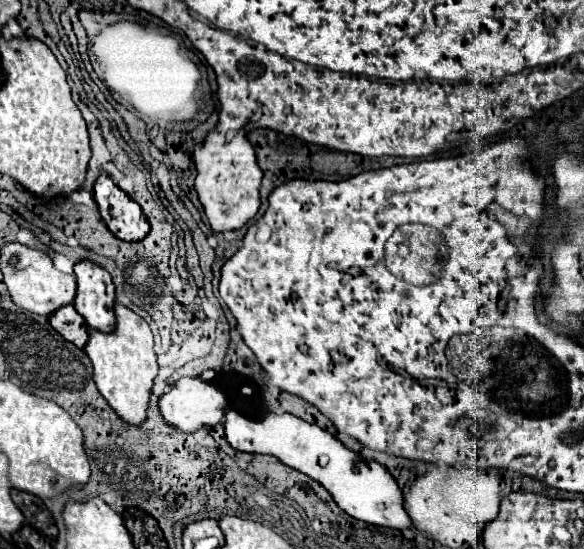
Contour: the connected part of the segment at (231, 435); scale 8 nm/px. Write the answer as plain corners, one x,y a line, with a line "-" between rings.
234,410
226,414
224,422
226,440
238,452
250,454
270,454
278,458
282,464
304,472
312,480
320,482
332,496
332,500
348,512
348,516
390,528
408,528
412,526
404,506
402,492
394,480
394,476
380,466
378,462
368,462
360,454
348,450
334,434
322,430
320,426
298,420
292,414
274,414
268,412
262,420
250,420

